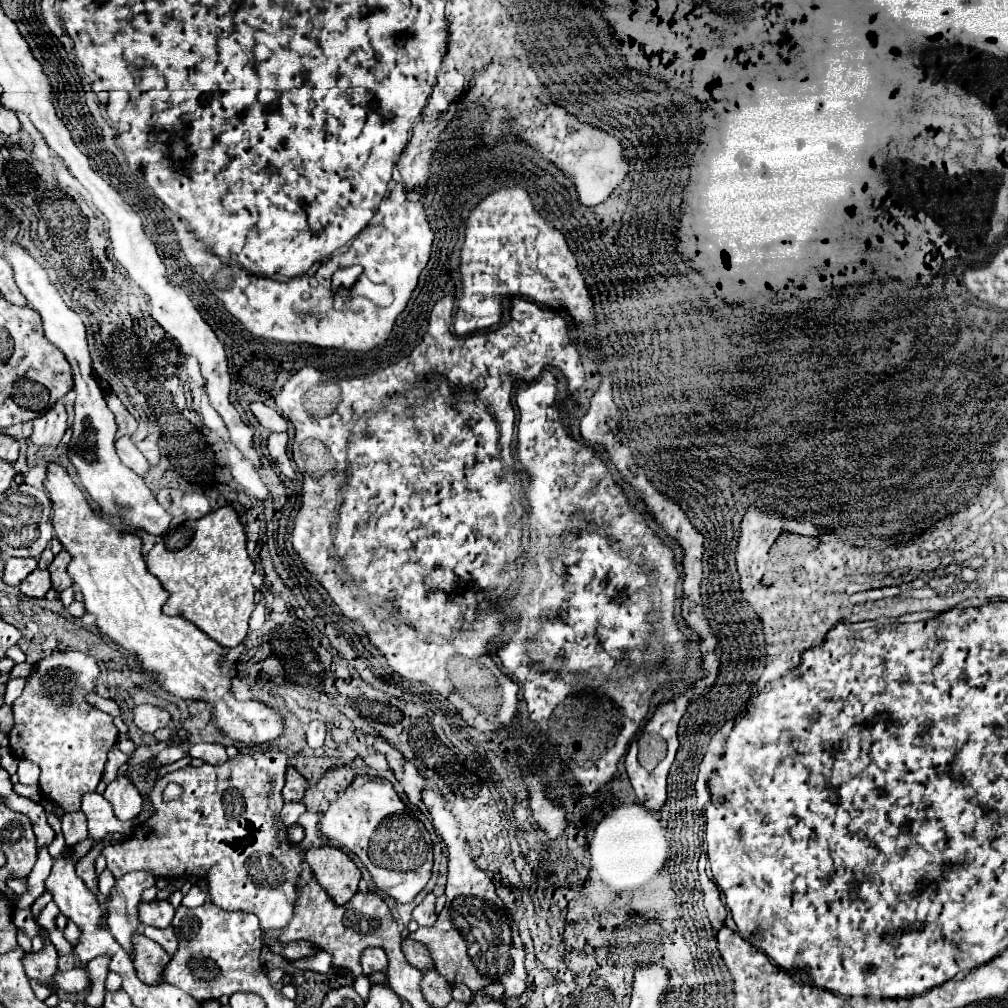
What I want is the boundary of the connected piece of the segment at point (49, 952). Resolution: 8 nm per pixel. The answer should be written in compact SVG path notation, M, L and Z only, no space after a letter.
M40 927L40 938L44 942L44 948L40 952L26 952L22 959L26 976L32 980L40 980L46 982L52 978L52 974L56 972L56 964L58 964L58 952L52 946L46 930Z

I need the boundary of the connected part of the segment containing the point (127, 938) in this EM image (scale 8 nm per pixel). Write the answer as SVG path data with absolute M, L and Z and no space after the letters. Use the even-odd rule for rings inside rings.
M148 872L126 874L112 888L110 900L104 904L108 908L108 930L116 942L132 956L134 934L138 932L138 904L142 890L150 888L156 882Z

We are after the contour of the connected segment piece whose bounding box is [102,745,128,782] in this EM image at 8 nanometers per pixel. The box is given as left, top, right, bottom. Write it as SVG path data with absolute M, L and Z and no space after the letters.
M114 745L110 750L112 751L108 753L106 768L104 768L104 774L102 774L104 782L112 782L116 778L120 766L128 760L128 757L117 745Z

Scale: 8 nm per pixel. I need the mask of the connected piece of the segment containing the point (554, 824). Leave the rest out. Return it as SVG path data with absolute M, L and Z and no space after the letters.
M532 776L532 780L526 786L530 790L530 808L534 812L534 822L550 838L558 838L566 828L566 812L558 806L552 806L552 802L544 796L546 782L542 782L538 776Z

